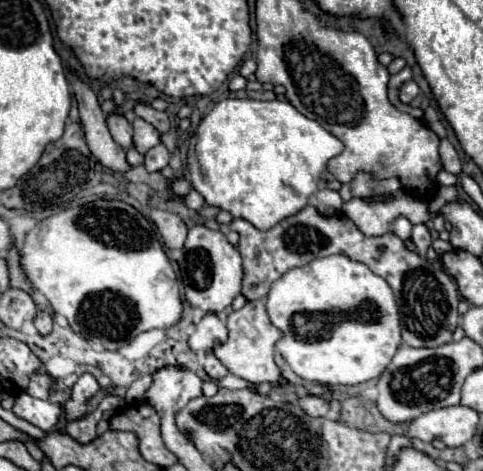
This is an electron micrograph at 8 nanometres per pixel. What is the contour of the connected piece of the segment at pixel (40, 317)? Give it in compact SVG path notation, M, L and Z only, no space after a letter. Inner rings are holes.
M37 311L37 315L35 315L35 327L37 327L37 331L41 333L41 335L47 335L47 333L51 333L51 327L53 327L53 319L51 319L51 315L47 313L47 311Z

